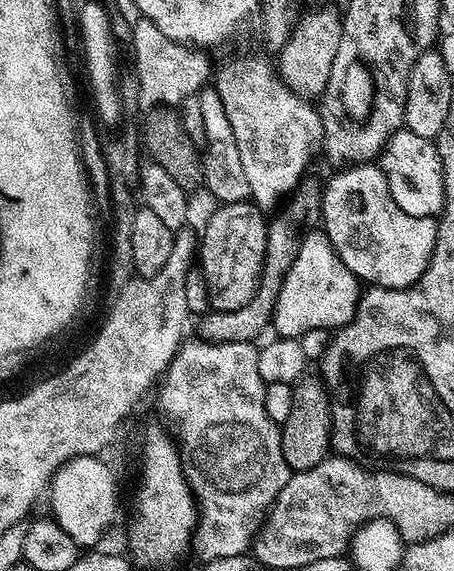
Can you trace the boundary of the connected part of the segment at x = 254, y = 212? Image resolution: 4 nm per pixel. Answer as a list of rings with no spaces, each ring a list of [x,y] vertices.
[[[252,201],[226,202],[205,222],[205,231],[199,234],[199,269],[207,280],[207,296],[214,311],[231,312],[243,308],[260,288],[260,272],[263,271],[264,252],[267,248],[267,218]]]

